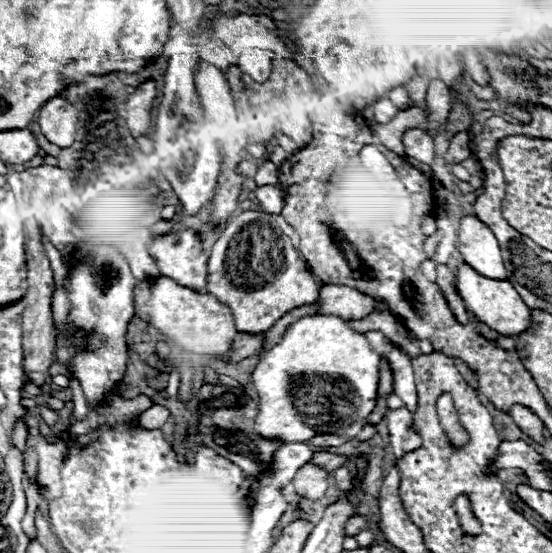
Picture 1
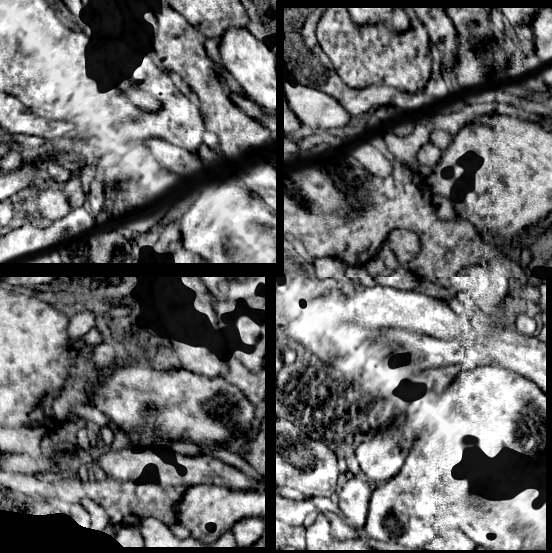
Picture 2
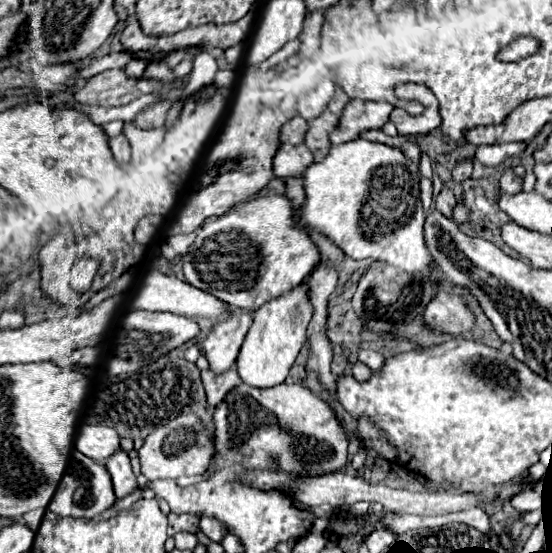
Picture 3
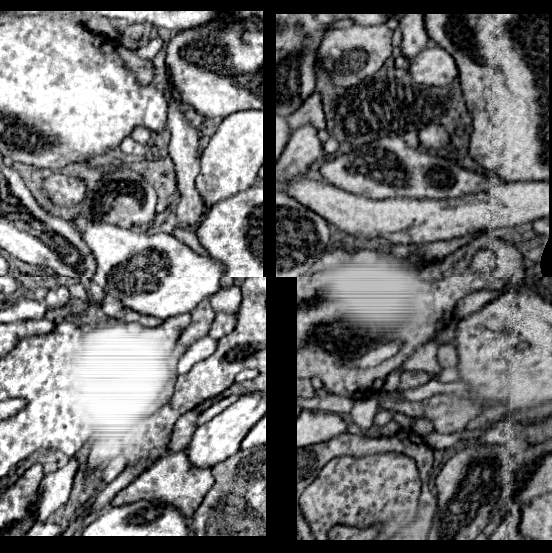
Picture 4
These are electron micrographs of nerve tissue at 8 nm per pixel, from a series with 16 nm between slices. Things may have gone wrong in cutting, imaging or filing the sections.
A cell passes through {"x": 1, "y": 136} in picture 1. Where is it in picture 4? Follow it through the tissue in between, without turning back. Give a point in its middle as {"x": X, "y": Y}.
{"x": 414, "y": 37}

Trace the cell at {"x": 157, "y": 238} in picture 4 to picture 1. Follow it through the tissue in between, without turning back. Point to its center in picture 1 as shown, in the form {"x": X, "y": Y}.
{"x": 318, "y": 380}

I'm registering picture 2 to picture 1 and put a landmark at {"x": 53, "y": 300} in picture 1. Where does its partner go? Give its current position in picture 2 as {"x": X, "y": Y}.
{"x": 191, "y": 455}

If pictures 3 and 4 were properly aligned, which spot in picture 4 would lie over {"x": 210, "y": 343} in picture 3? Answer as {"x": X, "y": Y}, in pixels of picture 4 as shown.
{"x": 313, "y": 155}

